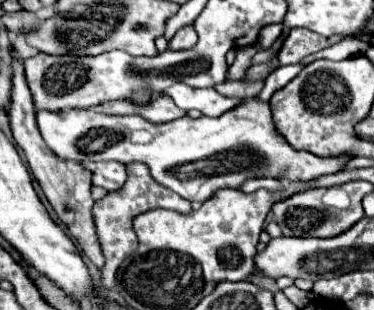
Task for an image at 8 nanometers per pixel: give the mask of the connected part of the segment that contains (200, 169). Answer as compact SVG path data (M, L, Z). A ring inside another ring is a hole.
M258 97L244 99L240 105L216 119L180 117L164 125L154 125L136 115L104 115L94 109L38 111L36 119L46 145L60 159L120 163L142 161L150 167L152 177L160 185L176 191L188 201L206 201L218 189L238 189L248 179L256 177L272 177L288 183L310 181L320 175L342 171L344 163L348 161L348 157L322 159L308 151L298 151L292 145L286 145L284 137L274 129L270 103L258 101Z

